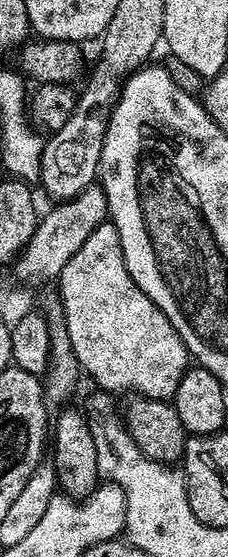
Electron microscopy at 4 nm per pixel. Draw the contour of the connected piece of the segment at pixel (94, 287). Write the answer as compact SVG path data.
M112 221L100 223L79 245L79 253L75 253L63 265L59 276L61 283L61 301L63 318L67 335L71 337L73 352L80 363L82 372L97 382L96 386L106 393L117 391L133 391L134 396L143 399L172 400L176 395L181 379L191 366L191 356L185 342L179 337L175 325L157 308L155 301L135 285L131 273L127 273L127 265L123 261L123 249L119 241L119 233Z

